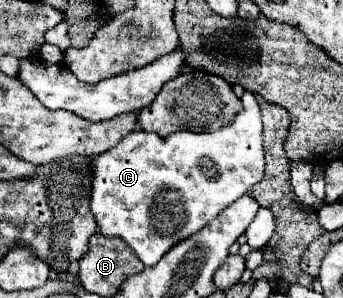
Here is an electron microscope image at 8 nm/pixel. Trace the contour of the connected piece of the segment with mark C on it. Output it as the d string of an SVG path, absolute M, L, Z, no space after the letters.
M245 90L241 116L217 132L173 132L165 138L135 130L111 150L91 158L91 212L99 232L123 238L145 266L153 266L181 240L197 234L231 202L251 192L265 174L263 124L255 94Z

